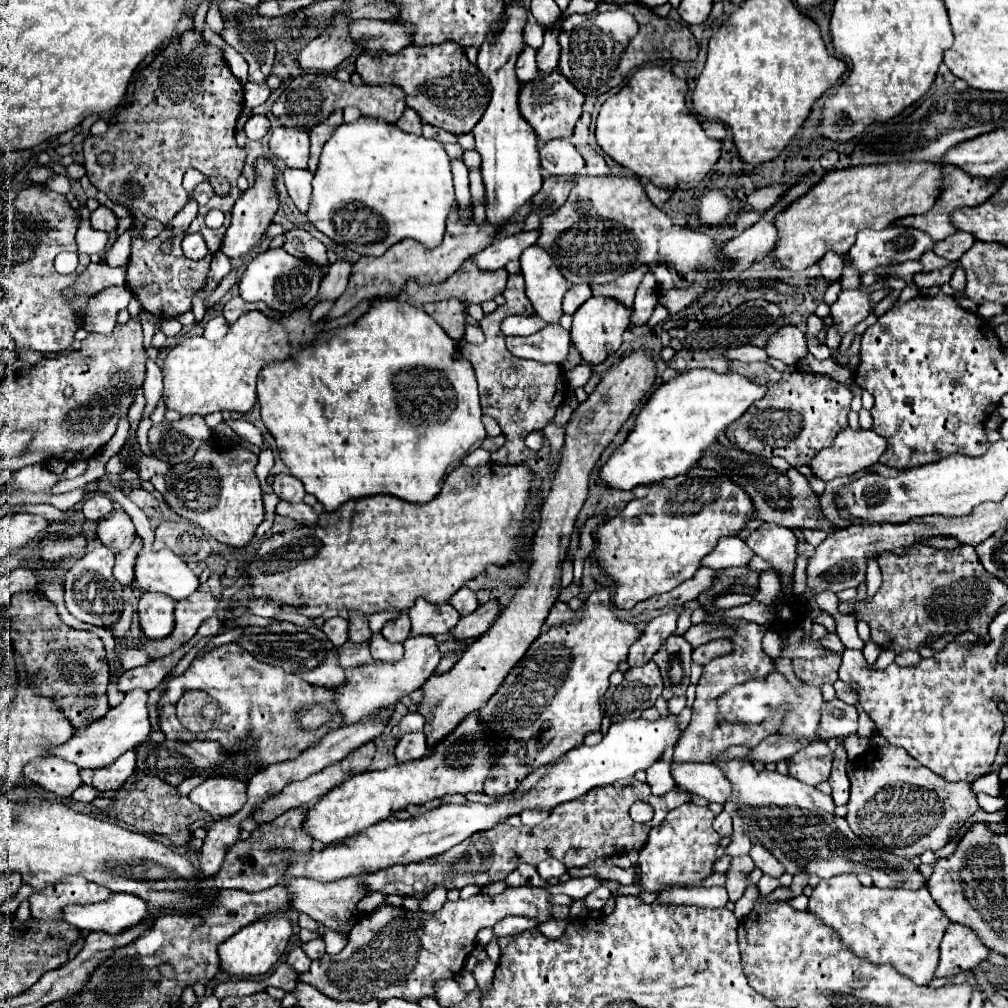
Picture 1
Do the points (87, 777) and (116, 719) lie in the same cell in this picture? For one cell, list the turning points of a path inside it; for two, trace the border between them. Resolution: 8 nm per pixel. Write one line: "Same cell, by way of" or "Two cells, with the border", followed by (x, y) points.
Two cells, with the border (81, 770), (110, 766), (120, 755), (135, 748)

